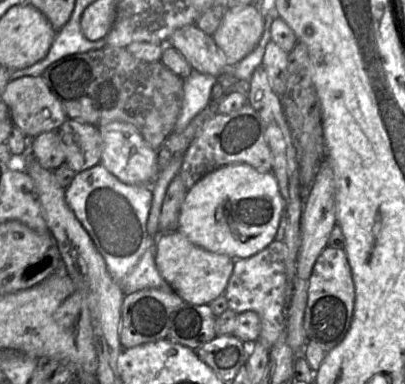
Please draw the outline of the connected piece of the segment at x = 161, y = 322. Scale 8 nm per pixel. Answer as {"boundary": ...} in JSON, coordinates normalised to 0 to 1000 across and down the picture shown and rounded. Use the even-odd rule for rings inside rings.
{"boundary":[[[368,750],[309,766],[294,865],[304,909],[412,883],[422,815],[452,789],[454,784],[427,755]]]}

